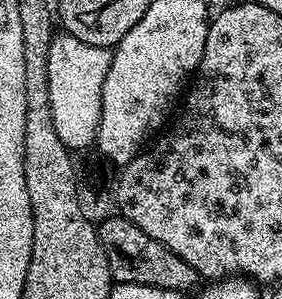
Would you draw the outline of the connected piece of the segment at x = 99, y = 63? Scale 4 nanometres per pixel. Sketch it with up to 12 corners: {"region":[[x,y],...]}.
{"region":[[60,33],[48,58],[62,145],[96,141],[112,51]]}

